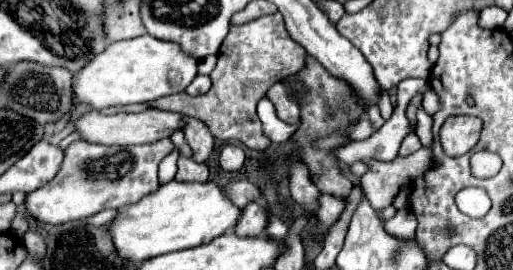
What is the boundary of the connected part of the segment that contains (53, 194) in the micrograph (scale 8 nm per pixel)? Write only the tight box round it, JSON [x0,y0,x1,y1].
[25,138,173,224]

